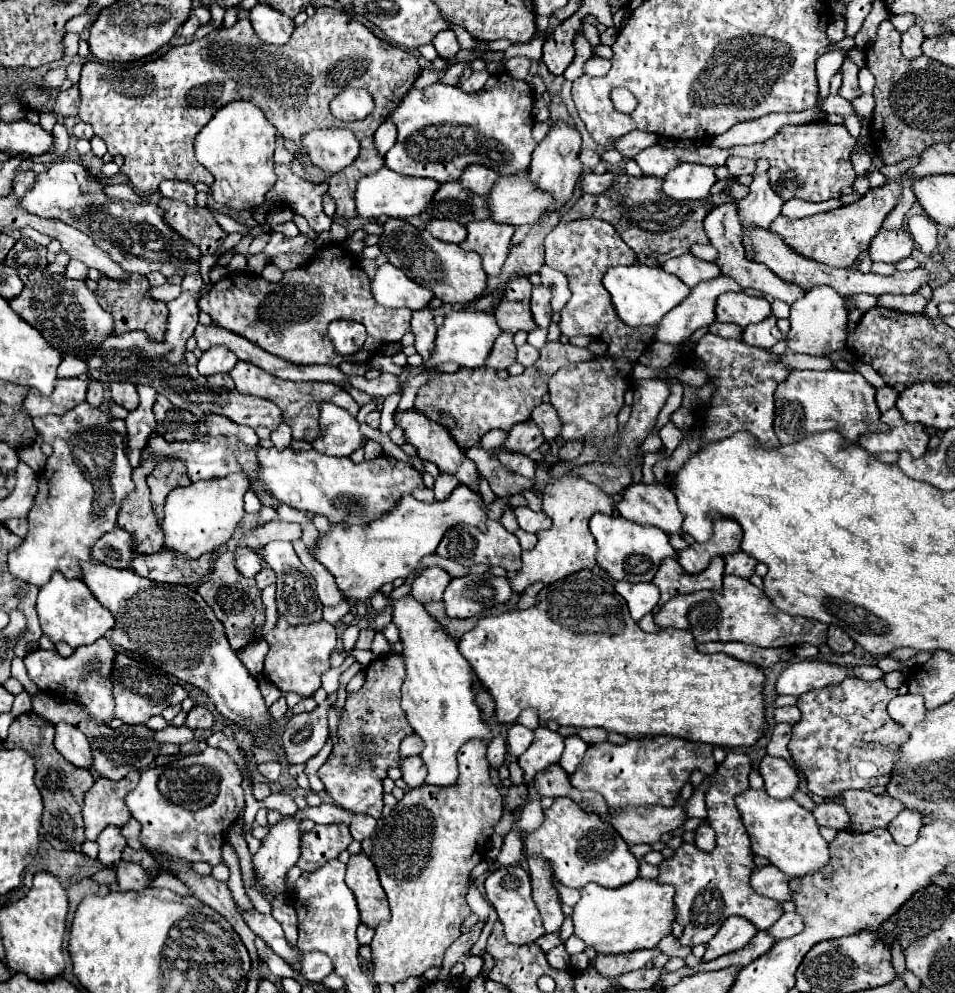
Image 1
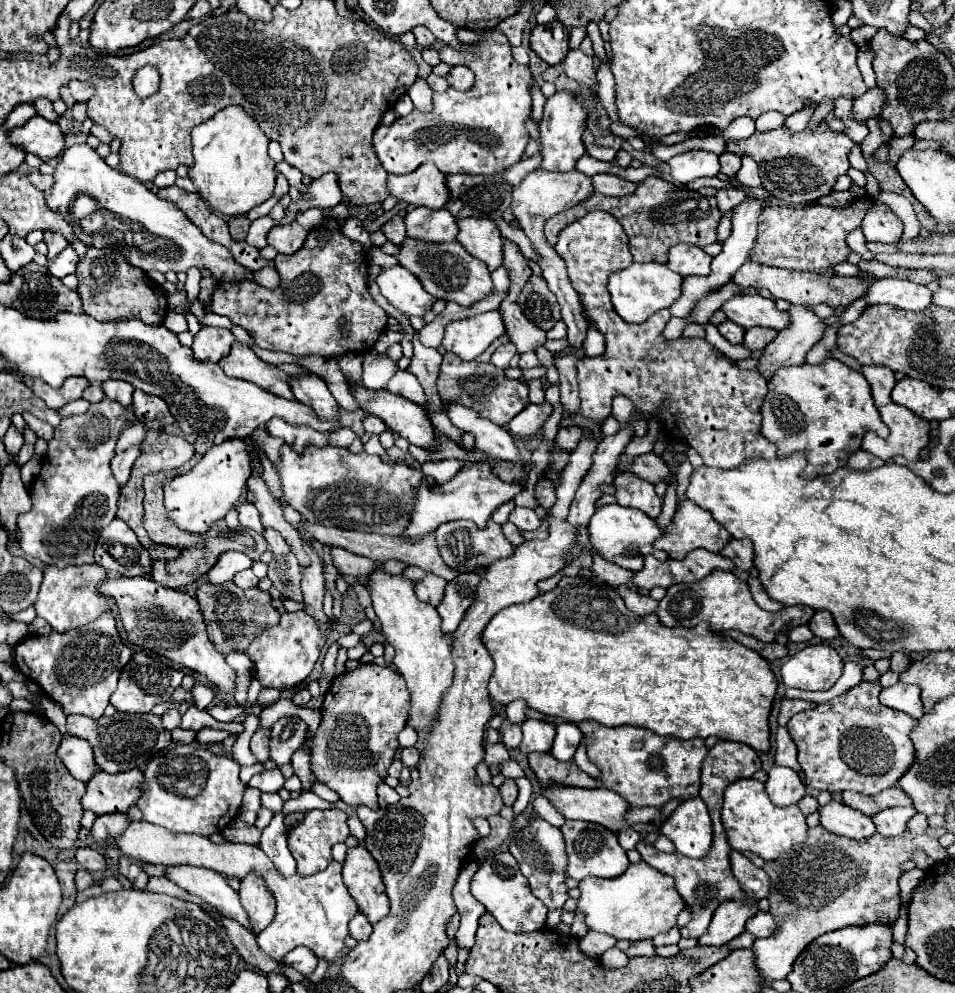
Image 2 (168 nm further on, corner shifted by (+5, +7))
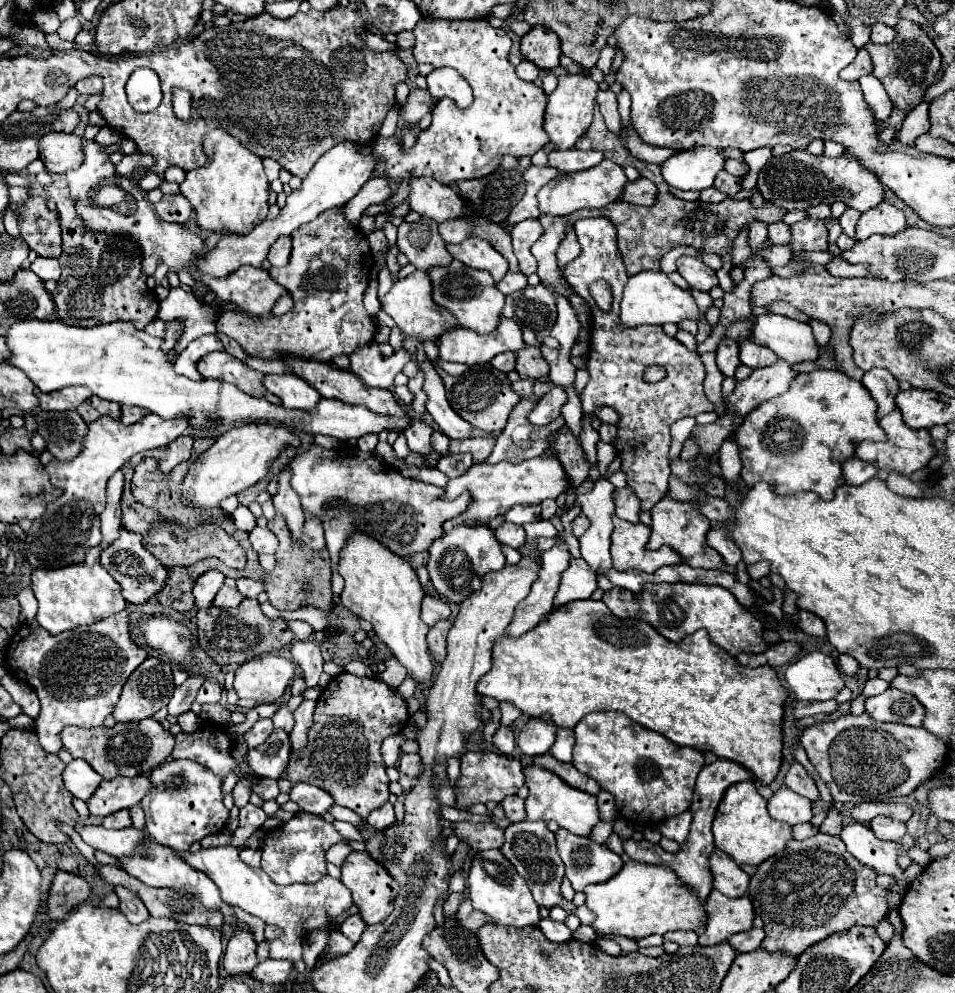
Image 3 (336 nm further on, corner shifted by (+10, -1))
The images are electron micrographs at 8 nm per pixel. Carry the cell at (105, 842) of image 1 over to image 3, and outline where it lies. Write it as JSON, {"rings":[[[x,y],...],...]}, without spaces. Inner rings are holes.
{"rings":[[[121,810],[121,812],[115,812],[115,814],[111,814],[111,816],[105,816],[105,818],[103,818],[103,826],[105,826],[105,828],[115,828],[115,830],[131,826],[129,812],[127,812],[127,810]]]}

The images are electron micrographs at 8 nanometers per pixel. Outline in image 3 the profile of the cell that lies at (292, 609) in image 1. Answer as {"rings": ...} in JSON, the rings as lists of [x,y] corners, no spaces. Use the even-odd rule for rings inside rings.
{"rings":[[[253,528],[249,532],[249,542],[255,548],[255,552],[259,554],[273,554],[277,550],[277,538],[271,530],[267,528]]]}

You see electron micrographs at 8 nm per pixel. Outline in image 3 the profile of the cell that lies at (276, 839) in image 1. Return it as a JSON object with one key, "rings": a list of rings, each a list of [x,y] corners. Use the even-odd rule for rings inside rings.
{"rings":[[[235,928],[223,956],[223,968],[227,970],[227,974],[231,976],[249,974],[257,966],[255,950],[257,950],[257,942],[253,938],[253,932]]]}

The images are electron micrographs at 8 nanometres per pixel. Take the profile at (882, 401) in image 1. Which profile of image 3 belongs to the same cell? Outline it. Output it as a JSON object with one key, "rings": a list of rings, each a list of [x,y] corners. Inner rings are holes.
{"rings":[[[873,368],[865,372],[861,382],[877,402],[877,418],[883,418],[895,408],[895,396],[899,392],[899,384],[891,372],[883,368]]]}

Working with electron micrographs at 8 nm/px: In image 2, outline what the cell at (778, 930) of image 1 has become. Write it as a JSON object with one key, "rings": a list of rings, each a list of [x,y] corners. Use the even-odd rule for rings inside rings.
{"rings":[[[758,912],[746,922],[746,930],[754,934],[754,938],[768,938],[776,930],[776,924],[768,912]]]}

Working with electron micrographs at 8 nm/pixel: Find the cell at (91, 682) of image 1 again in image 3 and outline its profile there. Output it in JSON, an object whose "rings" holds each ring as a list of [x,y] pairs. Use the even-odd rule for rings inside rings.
{"rings":[[[123,610],[91,626],[79,626],[59,636],[23,624],[11,638],[5,654],[9,674],[29,684],[41,700],[41,712],[33,724],[47,752],[57,754],[63,748],[59,734],[67,724],[81,728],[101,726],[119,700],[129,674],[147,658],[147,652],[129,638],[127,618],[129,610]]]}

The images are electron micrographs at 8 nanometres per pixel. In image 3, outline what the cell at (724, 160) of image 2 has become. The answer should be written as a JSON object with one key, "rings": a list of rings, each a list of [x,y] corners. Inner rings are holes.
{"rings":[[[721,170],[719,176],[715,178],[715,184],[713,184],[713,186],[715,186],[719,192],[723,192],[723,194],[727,194],[727,196],[731,198],[733,194],[739,192],[739,188],[741,188],[741,178],[739,178],[739,176],[733,176],[733,174],[725,172],[725,170]]]}

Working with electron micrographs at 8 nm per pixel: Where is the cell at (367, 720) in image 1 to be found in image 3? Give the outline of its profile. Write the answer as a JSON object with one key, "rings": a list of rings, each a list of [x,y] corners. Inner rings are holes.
{"rings":[[[343,672],[331,678],[323,688],[309,730],[307,750],[299,760],[291,758],[283,778],[319,786],[329,792],[339,806],[351,808],[367,820],[367,816],[385,804],[391,794],[379,748],[387,736],[399,734],[407,726],[407,720],[407,702],[397,690],[377,678],[359,678]]]}

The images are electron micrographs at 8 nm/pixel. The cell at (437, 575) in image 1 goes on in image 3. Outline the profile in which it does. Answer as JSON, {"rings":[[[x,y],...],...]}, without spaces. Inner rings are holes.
{"rings":[[[425,594],[423,606],[421,606],[421,618],[427,626],[433,626],[437,620],[443,620],[449,616],[451,616],[451,608],[447,602],[443,602],[441,596]]]}

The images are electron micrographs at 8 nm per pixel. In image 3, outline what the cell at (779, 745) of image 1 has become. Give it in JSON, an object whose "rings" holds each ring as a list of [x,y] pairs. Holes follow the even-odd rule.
{"rings":[[[797,760],[791,762],[791,766],[787,770],[787,776],[785,776],[785,784],[793,792],[799,792],[799,794],[803,794],[809,800],[817,800],[819,798],[819,792],[817,792],[817,786],[815,786],[813,778],[807,774],[807,770]]]}

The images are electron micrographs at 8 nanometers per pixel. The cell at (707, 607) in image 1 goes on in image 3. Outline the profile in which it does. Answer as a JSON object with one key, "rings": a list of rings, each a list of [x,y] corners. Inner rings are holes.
{"rings":[[[707,584],[647,586],[647,590],[641,592],[639,602],[633,598],[631,592],[615,586],[613,590],[605,592],[603,602],[619,618],[621,618],[621,610],[625,610],[623,616],[641,618],[649,622],[659,634],[663,634],[671,642],[681,642],[685,636],[693,634],[695,630],[705,628],[711,640],[731,656],[737,656],[741,652],[761,654],[769,648],[769,644],[763,640],[763,632],[765,632],[763,622],[755,614],[751,614],[745,606],[741,606],[737,598],[723,586],[707,586]]]}

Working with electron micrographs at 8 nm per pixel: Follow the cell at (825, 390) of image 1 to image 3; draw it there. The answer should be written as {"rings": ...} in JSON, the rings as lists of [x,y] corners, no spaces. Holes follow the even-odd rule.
{"rings":[[[815,370],[809,374],[799,374],[795,382],[791,382],[789,390],[781,396],[769,398],[767,402],[759,404],[753,412],[745,416],[741,426],[735,432],[735,440],[739,444],[743,470],[741,478],[753,486],[757,482],[769,482],[775,486],[775,492],[781,496],[791,496],[797,492],[817,492],[821,498],[829,500],[843,484],[841,464],[855,454],[857,444],[863,440],[881,442],[885,440],[885,432],[877,426],[875,416],[875,400],[863,388],[861,382],[851,380],[847,374],[837,370]]]}

